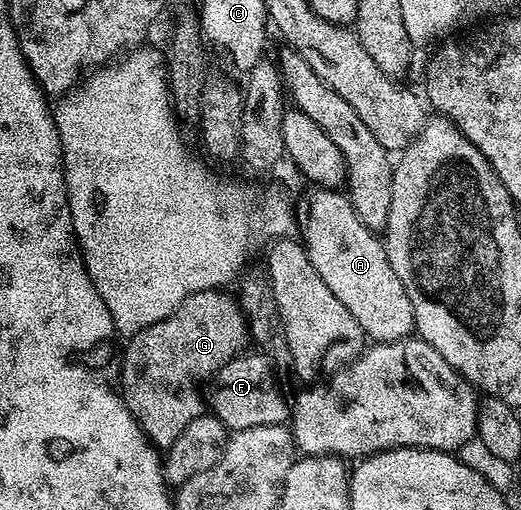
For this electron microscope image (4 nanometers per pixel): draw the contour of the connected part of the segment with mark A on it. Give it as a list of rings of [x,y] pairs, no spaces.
[[[311,186],[300,196],[299,203],[294,203],[293,213],[298,237],[313,268],[317,268],[317,276],[321,276],[325,288],[349,308],[364,335],[375,344],[402,342],[412,337],[415,317],[413,304],[409,304],[409,296],[405,296],[405,284],[401,284],[397,272],[393,272],[393,264],[389,264],[384,239],[357,220],[357,212],[353,212],[346,193]]]

